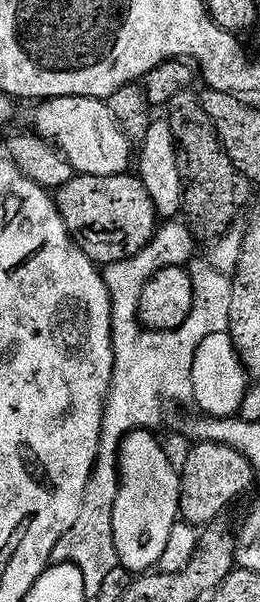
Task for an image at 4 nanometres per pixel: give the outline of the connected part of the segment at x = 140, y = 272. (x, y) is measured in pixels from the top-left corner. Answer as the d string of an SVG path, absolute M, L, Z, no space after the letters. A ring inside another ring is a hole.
M181 219L167 220L155 231L154 237L140 250L140 254L124 258L120 262L112 262L101 269L104 282L108 286L108 294L112 298L112 346L114 347L114 369L110 393L106 399L106 409L100 430L100 446L92 478L88 482L88 490L84 490L84 506L80 506L79 525L103 524L109 526L112 514L116 510L116 494L120 494L120 474L118 473L118 454L122 450L122 442L133 432L158 430L162 419L166 416L166 407L169 404L190 404L192 394L192 362L196 350L210 334L229 331L232 310L233 281L229 275L216 270L211 266L209 259L198 258L188 263L194 256L196 241L190 232L190 227ZM186 266L189 277L192 278L193 306L188 320L176 331L149 332L138 320L140 310L140 294L144 294L144 286L160 270L165 268L181 268Z

